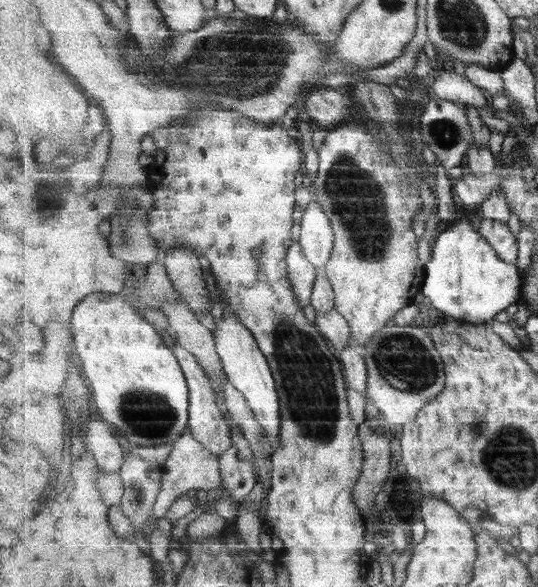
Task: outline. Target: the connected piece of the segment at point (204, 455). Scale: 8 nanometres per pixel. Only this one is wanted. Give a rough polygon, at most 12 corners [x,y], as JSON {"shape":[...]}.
{"shape":[[187,428],[162,468],[154,514],[223,490],[220,456]]}

